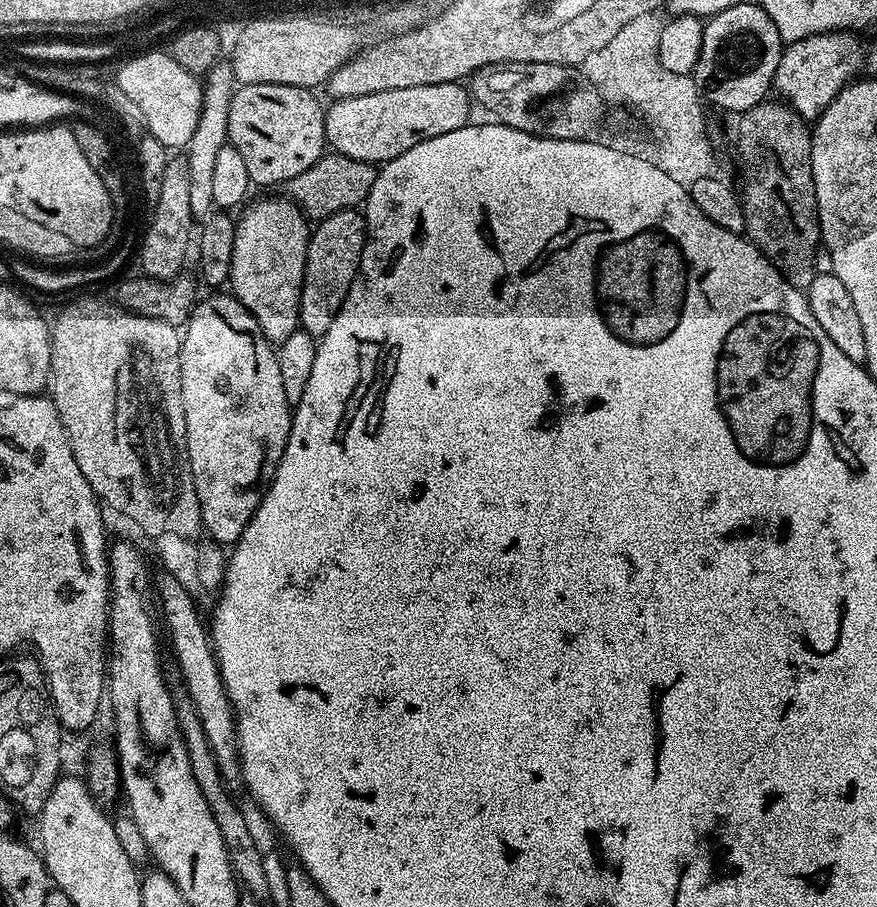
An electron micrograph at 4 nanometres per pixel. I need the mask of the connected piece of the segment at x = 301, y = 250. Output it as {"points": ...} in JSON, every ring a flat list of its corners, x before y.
{"points":[[283,195,254,200,236,220,230,288,242,306,254,314,264,337,278,346,300,328,300,295,310,224,299,205]]}

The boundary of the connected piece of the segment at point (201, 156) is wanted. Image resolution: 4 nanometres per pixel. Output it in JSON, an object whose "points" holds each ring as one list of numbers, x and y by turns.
{"points":[[219,62,210,69,204,80,202,114,199,115,198,126,184,152,187,168,190,170,189,199,192,215,195,219,205,219,214,208,212,195,212,171,215,167,215,157,228,136,228,112,234,91,235,80,232,77,232,67,229,63]]}

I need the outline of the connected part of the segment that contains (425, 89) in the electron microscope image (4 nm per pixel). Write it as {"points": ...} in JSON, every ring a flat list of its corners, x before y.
{"points":[[460,82,406,86,406,90,382,90,378,94,362,94,362,98,332,100,324,114,324,139,333,153,380,166,406,154,418,142,464,127,470,120,468,104,469,89]]}

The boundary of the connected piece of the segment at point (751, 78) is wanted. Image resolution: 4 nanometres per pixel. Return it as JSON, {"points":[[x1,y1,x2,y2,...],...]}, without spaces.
{"points":[[759,3,730,6,704,25,702,54,698,54,694,79,703,99,739,114,758,106,773,91,782,41,770,14]]}

